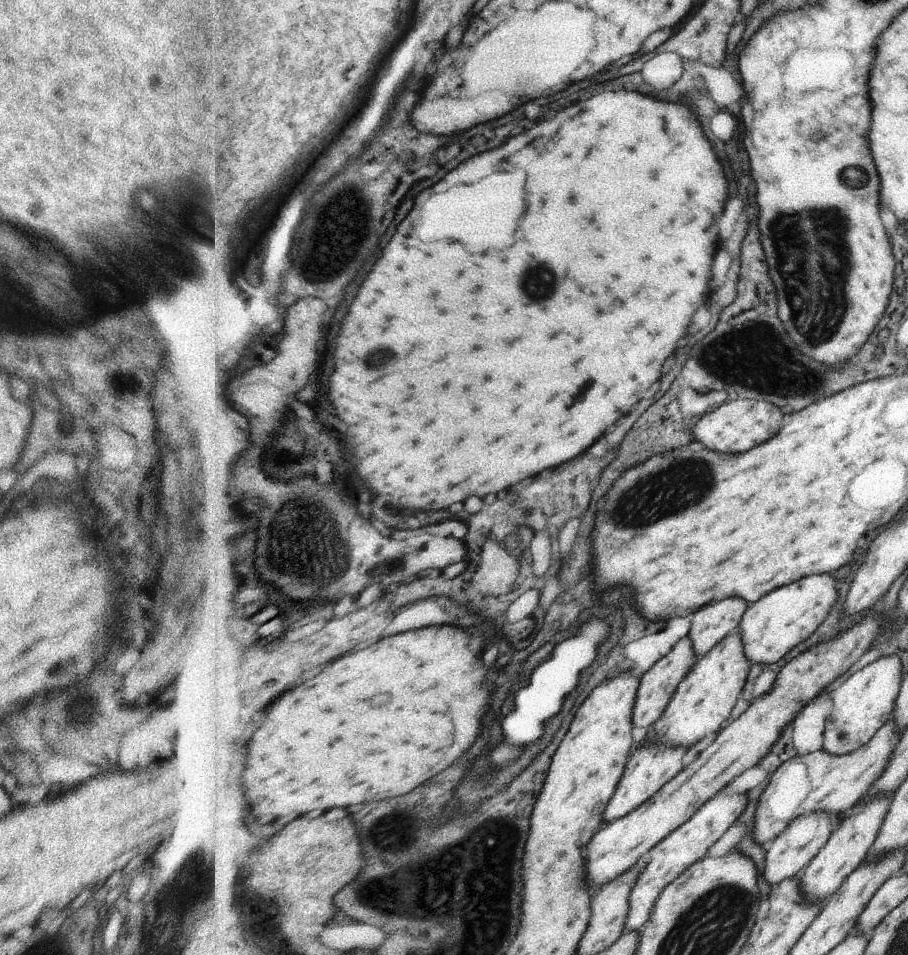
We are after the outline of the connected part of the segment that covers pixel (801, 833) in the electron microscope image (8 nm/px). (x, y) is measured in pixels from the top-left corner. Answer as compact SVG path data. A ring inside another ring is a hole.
M810 812L810 814L804 814L793 820L776 840L767 845L766 854L764 854L766 856L764 870L762 870L766 882L774 887L776 884L780 884L784 878L795 878L799 875L820 852L820 849L826 846L826 842L836 826L836 818L832 814L824 814L824 812Z

